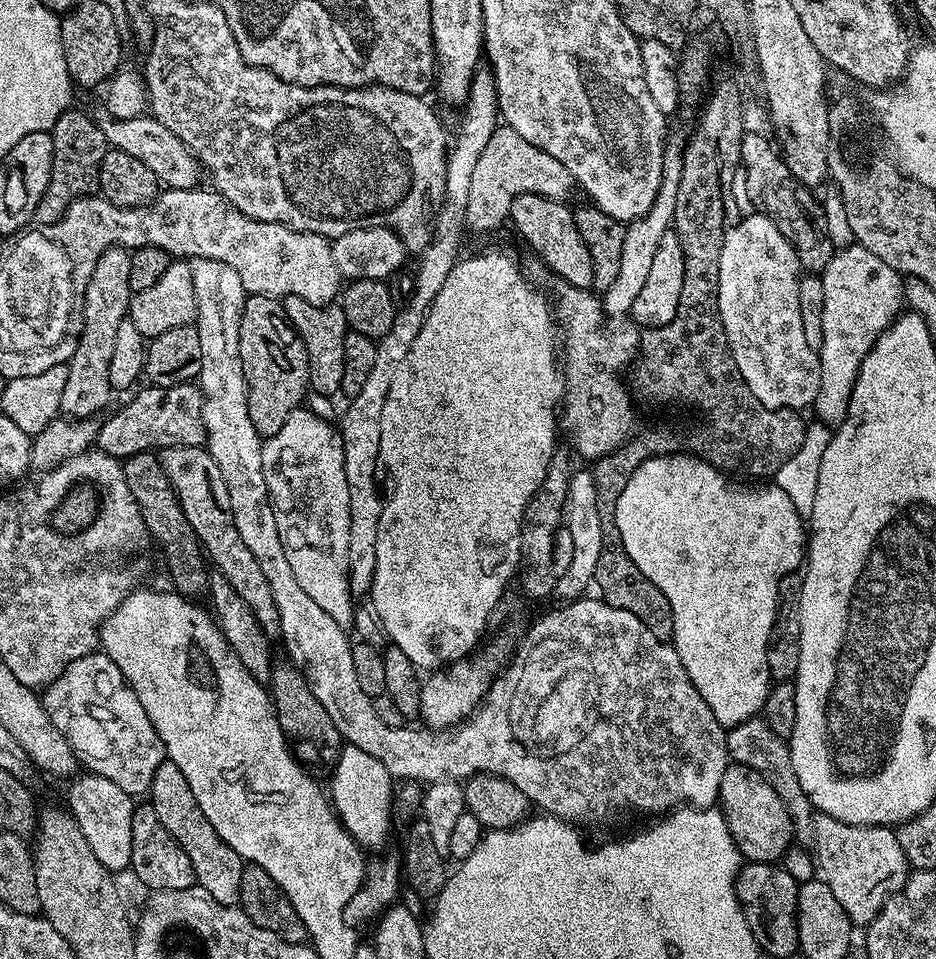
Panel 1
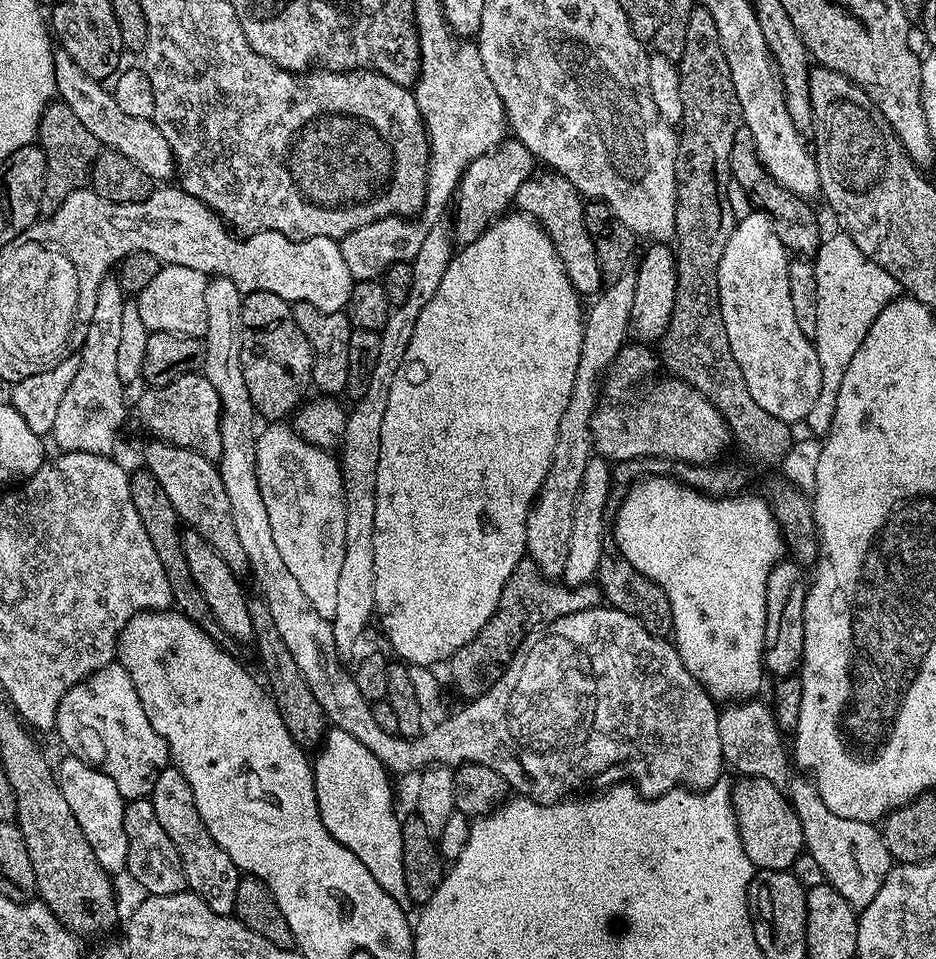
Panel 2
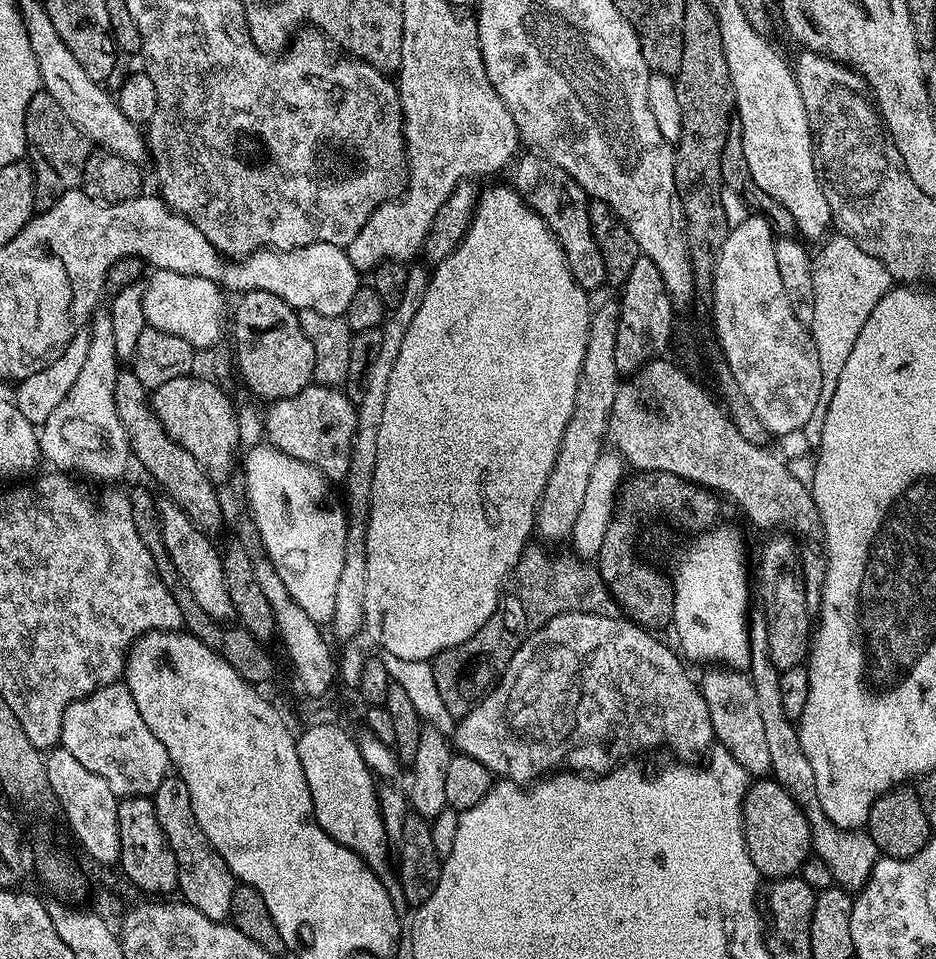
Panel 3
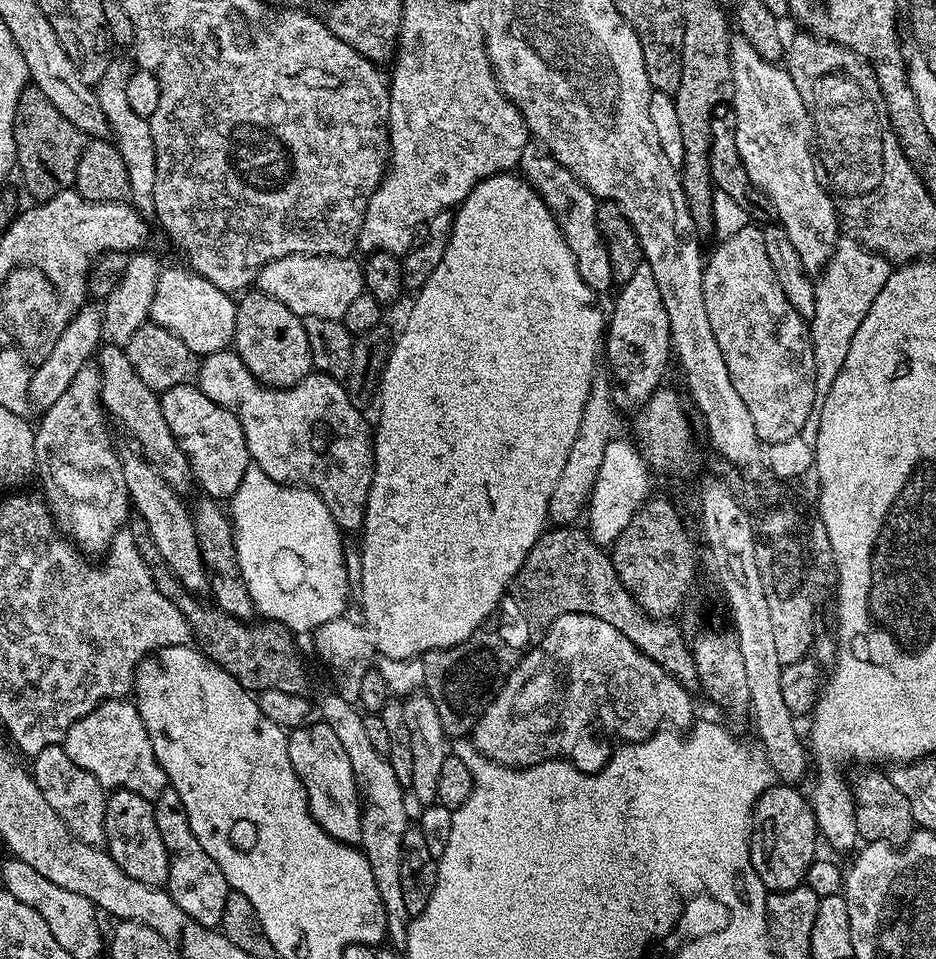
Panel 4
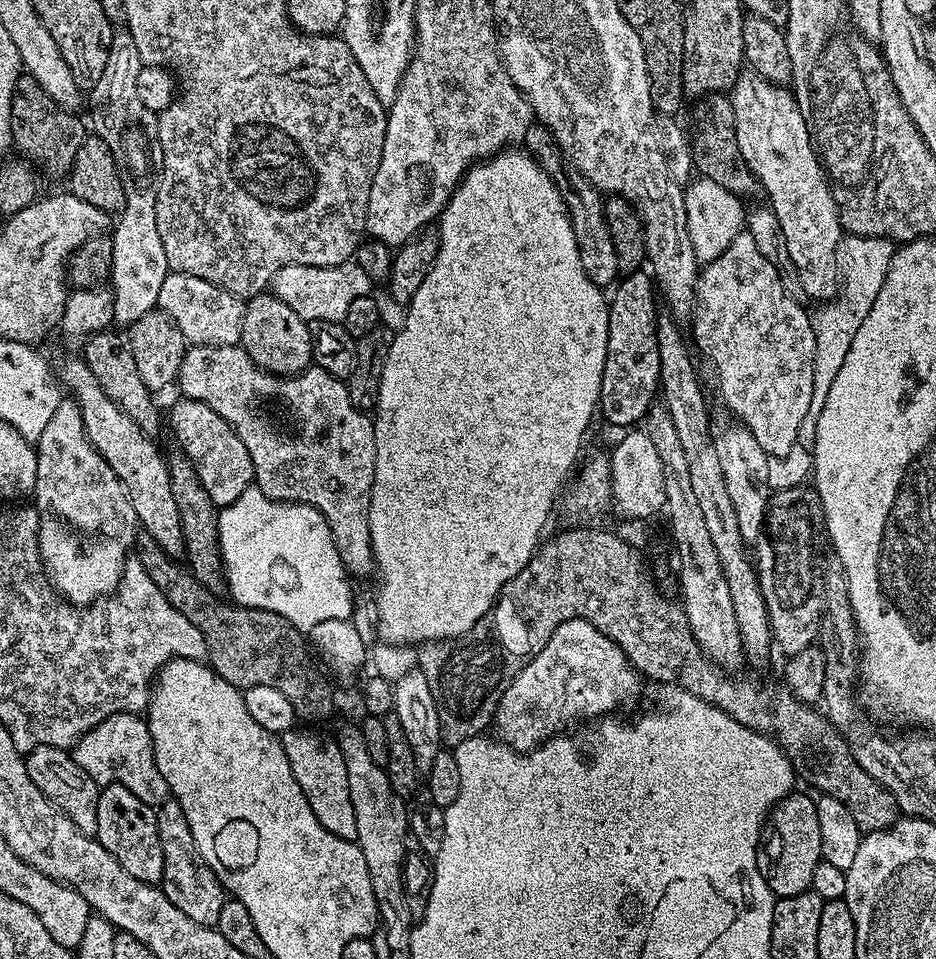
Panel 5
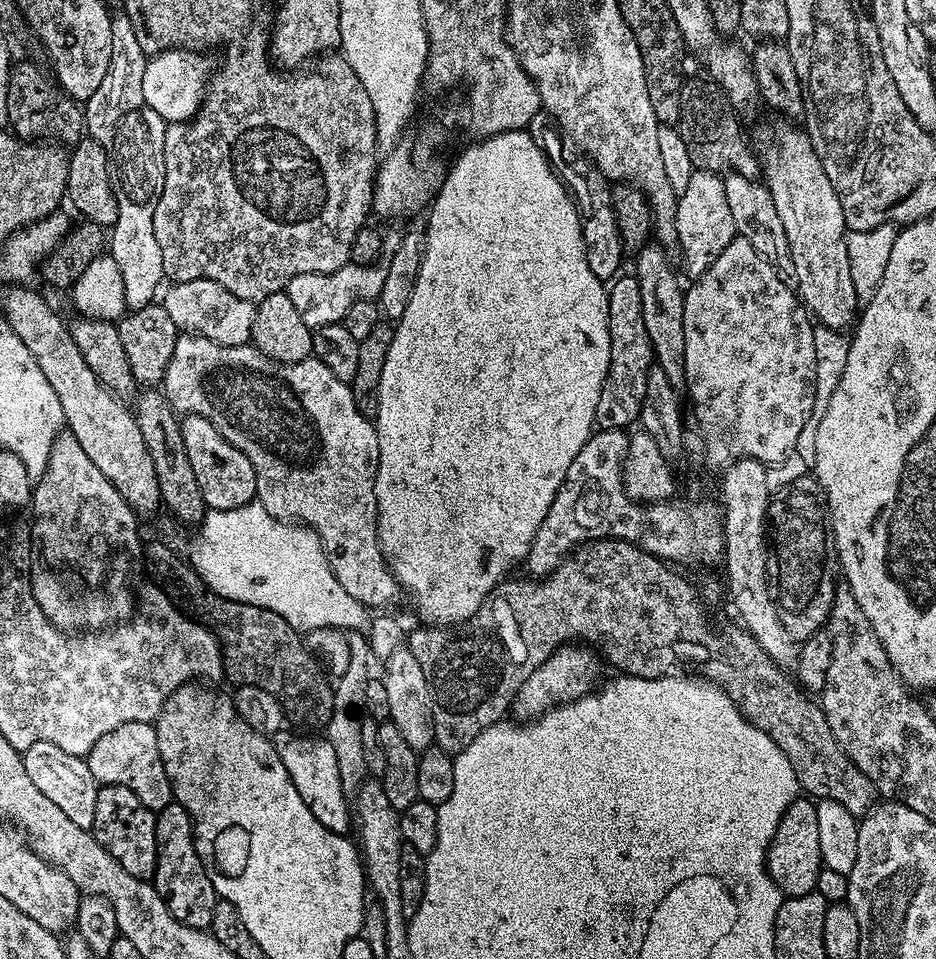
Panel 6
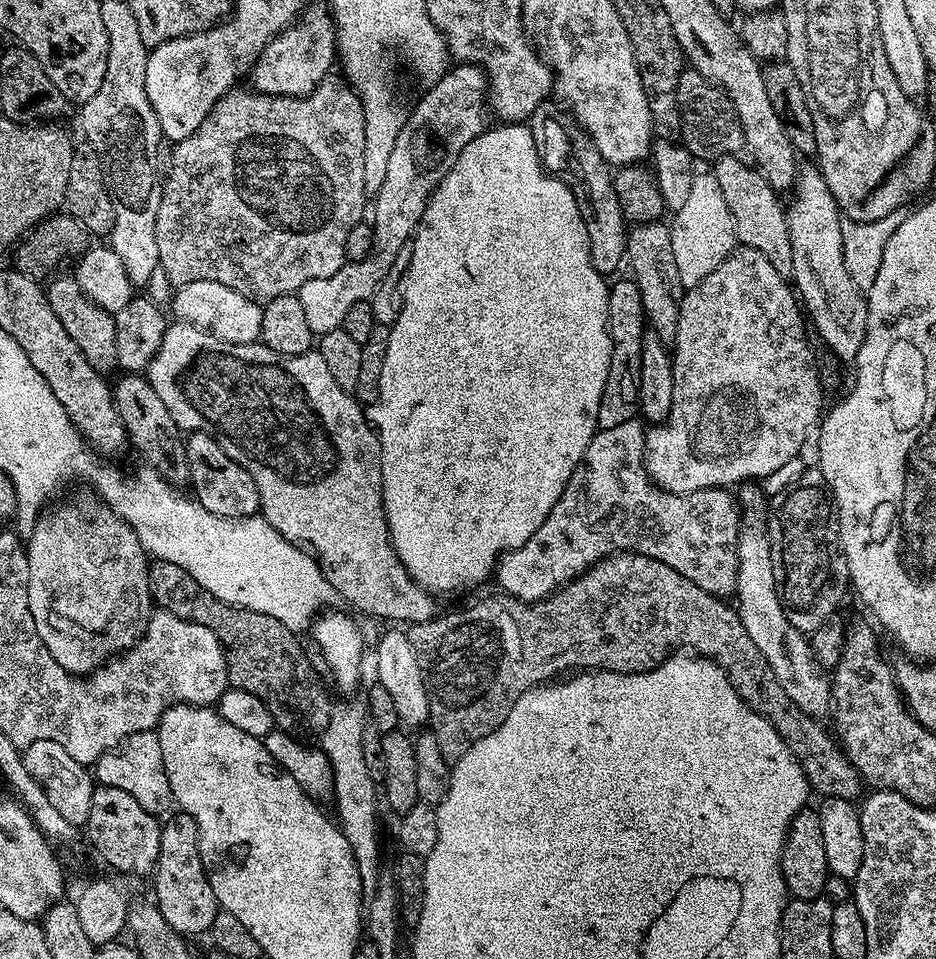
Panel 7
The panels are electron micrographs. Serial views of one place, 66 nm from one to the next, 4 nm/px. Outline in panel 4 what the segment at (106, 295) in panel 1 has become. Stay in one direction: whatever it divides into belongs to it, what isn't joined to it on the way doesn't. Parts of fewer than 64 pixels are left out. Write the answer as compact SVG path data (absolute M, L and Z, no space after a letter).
M95 362L85 364L74 382L70 382L65 392L58 397L54 406L43 409L40 425L35 425L34 454L36 455L36 472L44 479L43 491L53 513L68 527L67 535L73 544L85 554L103 554L112 544L116 533L121 531L130 520L130 501L126 474L122 472L122 456L112 445L112 436L108 433L109 421L106 419L104 405L100 402L102 378L100 368Z

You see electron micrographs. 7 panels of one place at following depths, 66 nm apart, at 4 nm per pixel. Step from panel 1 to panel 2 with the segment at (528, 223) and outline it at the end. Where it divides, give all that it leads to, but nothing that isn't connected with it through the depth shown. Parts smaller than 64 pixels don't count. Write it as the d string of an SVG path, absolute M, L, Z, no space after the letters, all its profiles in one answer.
M544 170L544 173L533 174L526 182L518 186L518 194L514 201L521 213L527 214L540 225L550 238L570 282L584 298L595 298L605 287L602 270L598 266L598 254L594 250L594 242L586 230L584 217L585 197L578 189L558 172Z

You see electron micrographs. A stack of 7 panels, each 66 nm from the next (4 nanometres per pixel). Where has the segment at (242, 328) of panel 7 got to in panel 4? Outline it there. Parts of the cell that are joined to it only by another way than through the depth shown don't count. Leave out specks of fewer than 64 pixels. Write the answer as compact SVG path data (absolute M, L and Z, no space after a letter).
M165 267L158 278L158 290L154 290L150 320L182 338L193 357L203 358L225 351L235 341L236 306L237 301L229 293L187 267Z

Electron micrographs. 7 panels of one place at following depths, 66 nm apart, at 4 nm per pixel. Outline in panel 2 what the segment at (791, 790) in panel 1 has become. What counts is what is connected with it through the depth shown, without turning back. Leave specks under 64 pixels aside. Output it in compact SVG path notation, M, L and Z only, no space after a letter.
M751 698L744 701L731 701L723 705L719 709L718 718L718 738L722 738L722 754L724 755L724 763L729 769L737 768L740 776L753 776L754 778L766 778L770 782L774 782L774 786L778 786L784 790L788 787L790 779L790 771L788 772L788 756L790 760L790 752L784 749L782 733L776 725L776 719L771 711L771 707L761 699Z

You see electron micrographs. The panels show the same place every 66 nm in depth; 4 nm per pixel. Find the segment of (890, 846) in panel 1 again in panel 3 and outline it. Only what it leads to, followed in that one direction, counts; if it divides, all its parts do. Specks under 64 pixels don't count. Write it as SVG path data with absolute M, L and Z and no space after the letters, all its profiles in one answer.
M763 611L751 613L748 622L748 641L750 642L750 662L746 675L752 680L754 691L758 696L759 713L762 714L763 727L770 749L770 776L798 802L800 809L806 814L808 825L812 831L812 850L815 856L822 858L826 866L830 866L833 881L845 890L859 890L867 884L878 859L878 849L864 830L840 828L831 820L827 812L822 810L820 795L814 786L814 766L810 758L806 758L806 750L800 741L797 725L786 718L786 710L782 707L782 694L778 687L779 670L770 658L770 637L767 634L766 618Z

